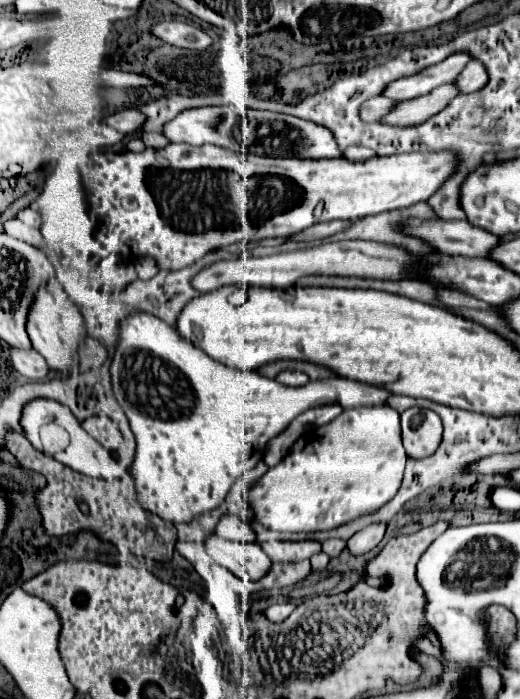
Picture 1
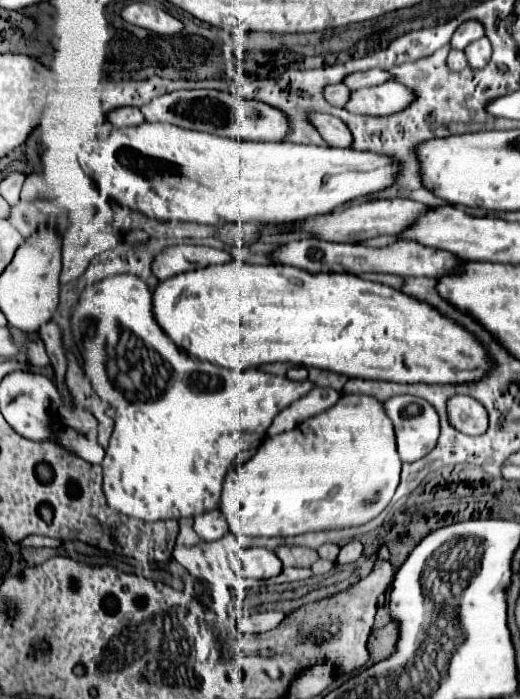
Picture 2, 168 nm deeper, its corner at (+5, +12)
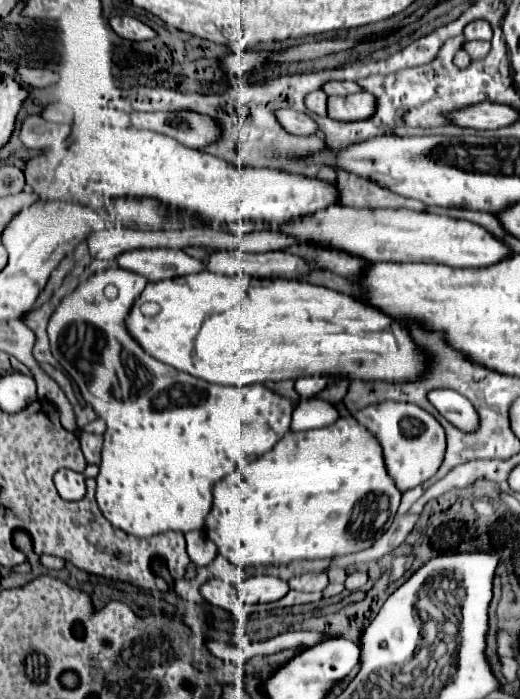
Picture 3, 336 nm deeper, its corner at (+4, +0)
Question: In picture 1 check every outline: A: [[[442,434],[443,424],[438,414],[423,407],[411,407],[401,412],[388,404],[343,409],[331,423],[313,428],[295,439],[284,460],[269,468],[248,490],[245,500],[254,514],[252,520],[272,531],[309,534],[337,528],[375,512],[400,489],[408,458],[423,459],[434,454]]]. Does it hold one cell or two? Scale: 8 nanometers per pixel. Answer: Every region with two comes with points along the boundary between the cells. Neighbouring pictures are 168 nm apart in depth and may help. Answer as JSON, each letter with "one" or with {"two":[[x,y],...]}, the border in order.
{"A":{"two":[[400,412],[400,437],[408,457]]}}

